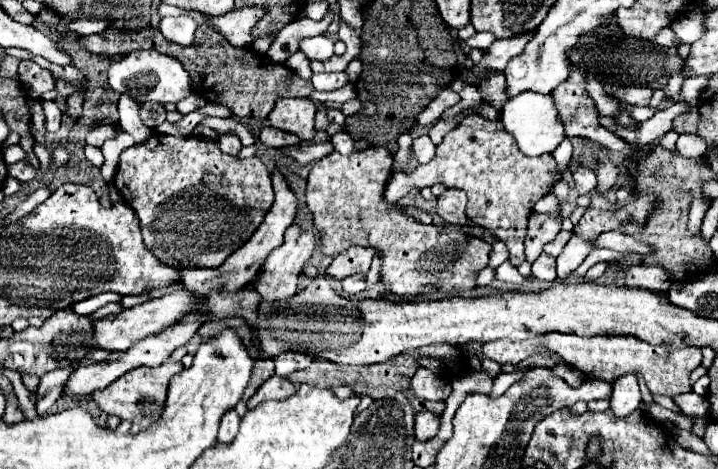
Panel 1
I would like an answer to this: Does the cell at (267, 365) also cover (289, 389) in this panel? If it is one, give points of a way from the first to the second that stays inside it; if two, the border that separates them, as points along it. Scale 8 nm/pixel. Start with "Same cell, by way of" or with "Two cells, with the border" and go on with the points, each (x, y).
Two cells, with the border (247, 402), (249, 401), (249, 398), (252, 398), (253, 394), (255, 394), (255, 392), (267, 380), (271, 379), (271, 376), (275, 375)

